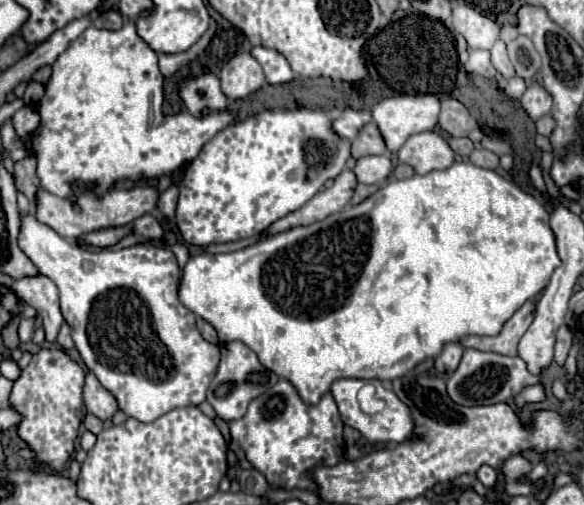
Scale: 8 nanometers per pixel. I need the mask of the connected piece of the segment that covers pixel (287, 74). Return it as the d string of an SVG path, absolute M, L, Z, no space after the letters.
M254 47L252 55L258 59L258 63L264 69L266 81L270 85L280 85L280 83L288 83L294 79L294 71L290 67L290 63L286 61L284 55L280 55L276 49L266 49L266 47Z

